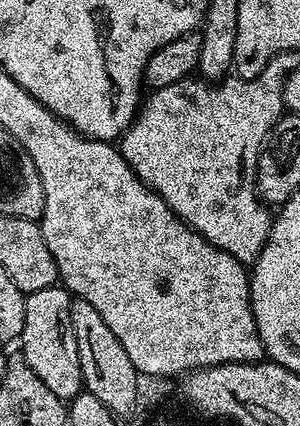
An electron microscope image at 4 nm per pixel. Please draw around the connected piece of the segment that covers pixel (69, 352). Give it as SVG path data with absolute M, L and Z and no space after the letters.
M56 286L28 292L25 296L25 326L18 343L23 344L23 361L49 386L53 394L64 402L70 402L84 391L81 374L81 358L77 358L77 338L73 338L73 322L69 322L69 310L73 297L66 288Z

